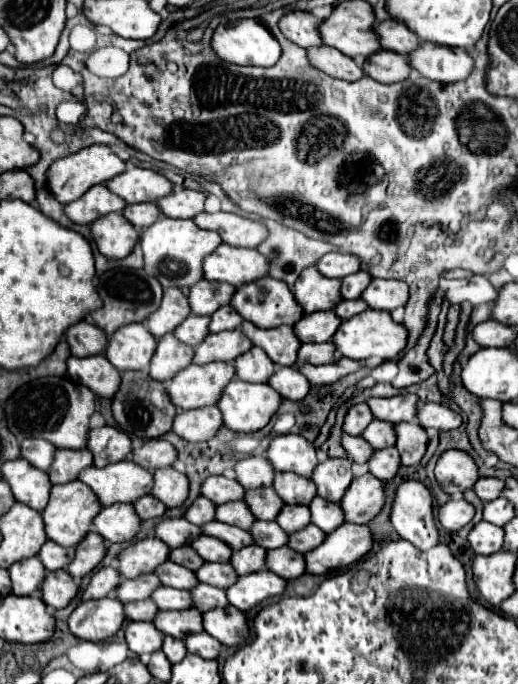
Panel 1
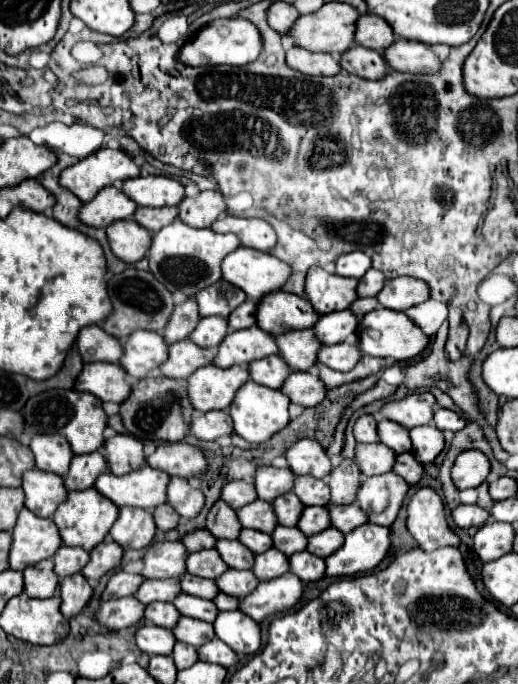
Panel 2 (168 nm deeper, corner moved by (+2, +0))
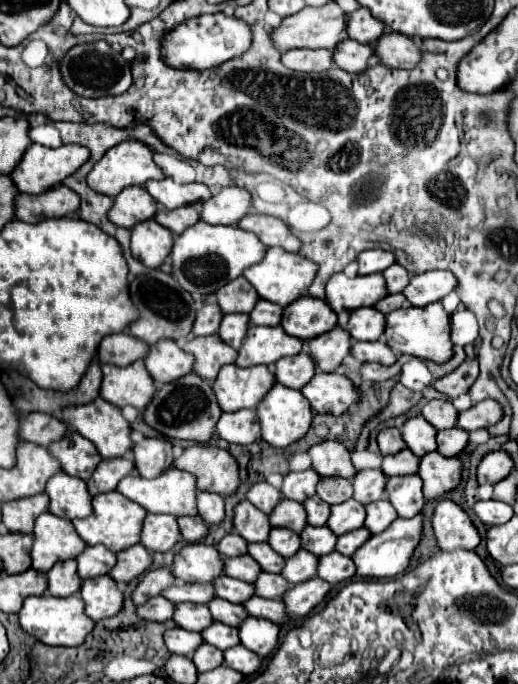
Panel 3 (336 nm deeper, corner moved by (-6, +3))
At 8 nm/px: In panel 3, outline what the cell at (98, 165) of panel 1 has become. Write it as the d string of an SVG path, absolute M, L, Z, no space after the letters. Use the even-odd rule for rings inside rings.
M122 142L122 144L116 144L114 148L110 148L100 158L100 162L94 164L94 168L86 176L86 184L92 186L94 192L100 192L100 194L106 194L106 196L116 196L126 186L134 186L134 184L144 186L146 180L160 180L160 178L164 178L164 174L156 166L156 162L152 160L152 150L146 144L142 144L142 142Z

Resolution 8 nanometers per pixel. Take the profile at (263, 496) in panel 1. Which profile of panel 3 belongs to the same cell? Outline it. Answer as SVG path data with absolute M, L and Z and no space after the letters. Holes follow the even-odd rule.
M310 496L308 500L304 500L304 510L306 510L308 524L312 524L312 526L324 526L324 522L328 520L330 504L322 502L318 496Z

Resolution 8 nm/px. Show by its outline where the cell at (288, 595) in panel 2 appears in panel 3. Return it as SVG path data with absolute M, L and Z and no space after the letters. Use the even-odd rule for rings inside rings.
M314 576L314 578L306 580L306 582L298 582L296 586L288 588L286 594L280 600L286 606L288 616L302 618L326 598L328 590L330 590L330 584L324 582L322 578Z

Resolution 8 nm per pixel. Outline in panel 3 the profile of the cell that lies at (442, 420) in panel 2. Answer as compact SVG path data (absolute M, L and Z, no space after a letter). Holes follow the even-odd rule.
M484 400L464 412L458 414L458 428L464 430L478 430L478 428L488 428L492 424L496 424L502 418L502 410L500 404L494 400Z

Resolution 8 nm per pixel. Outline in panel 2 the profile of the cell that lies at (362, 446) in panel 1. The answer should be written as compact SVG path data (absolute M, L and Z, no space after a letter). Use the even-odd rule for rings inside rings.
M382 443L356 447L356 463L366 477L390 473L394 461L396 461L396 453L392 453L392 449L388 449Z

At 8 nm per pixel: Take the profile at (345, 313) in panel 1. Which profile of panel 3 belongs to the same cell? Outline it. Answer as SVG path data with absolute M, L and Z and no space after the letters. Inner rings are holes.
M388 294L388 296L384 296L374 308L378 310L378 312L382 312L382 314L388 314L388 312L392 312L392 310L398 310L402 304L404 304L404 296L402 294Z

